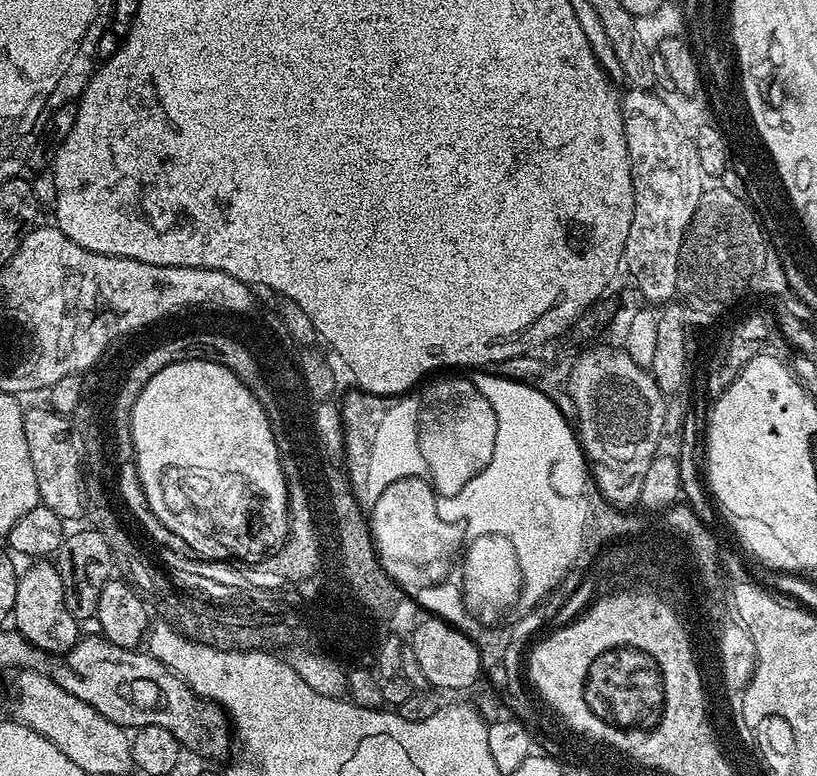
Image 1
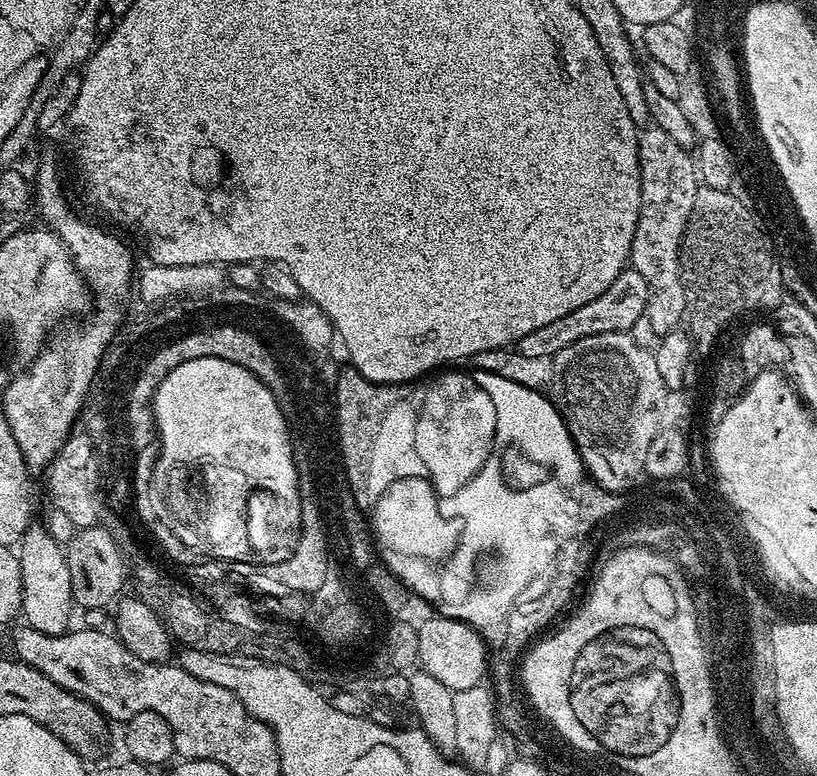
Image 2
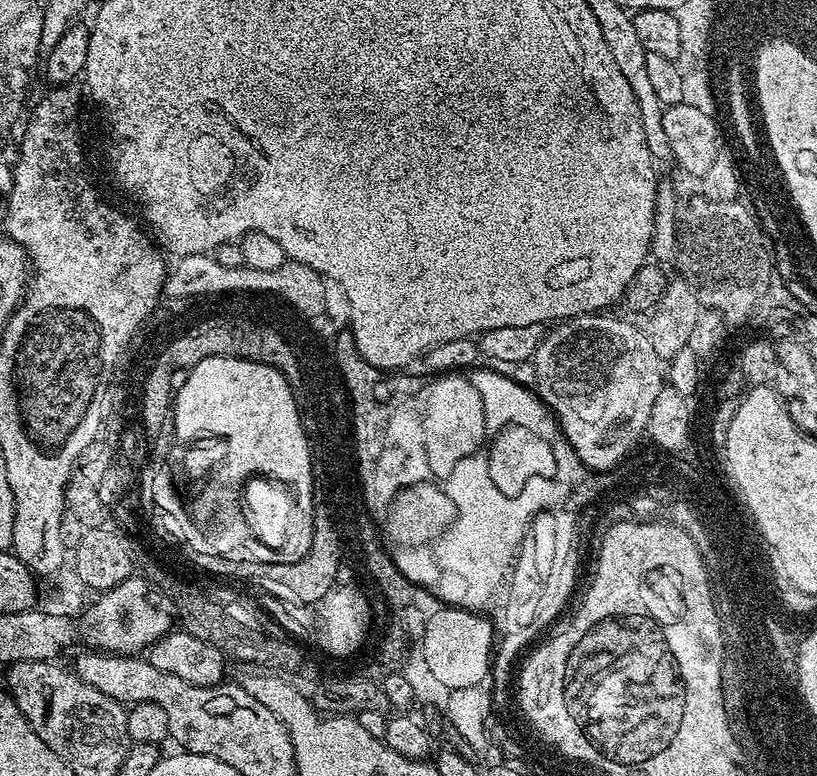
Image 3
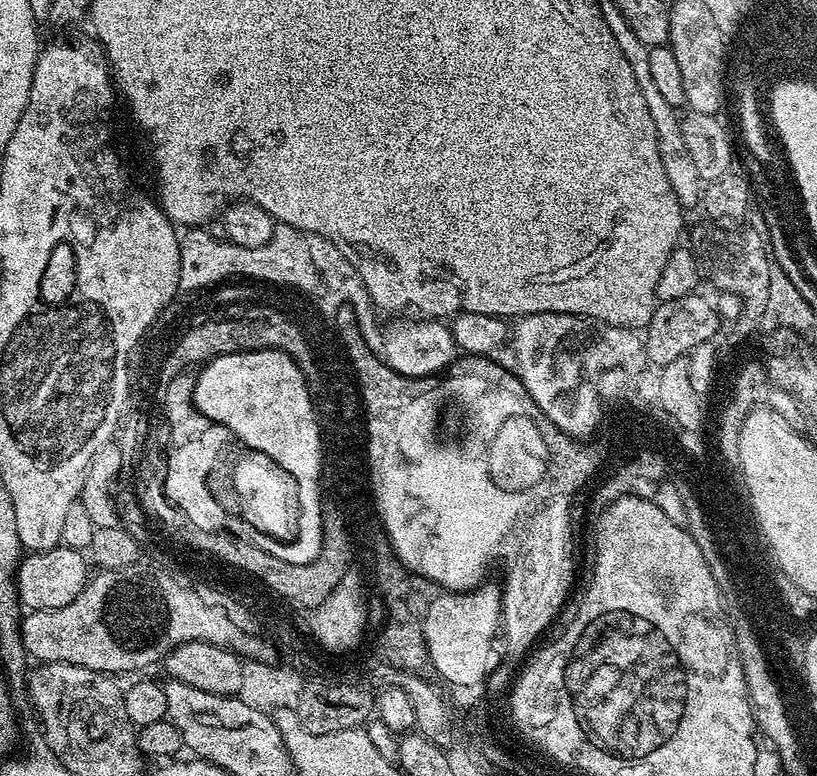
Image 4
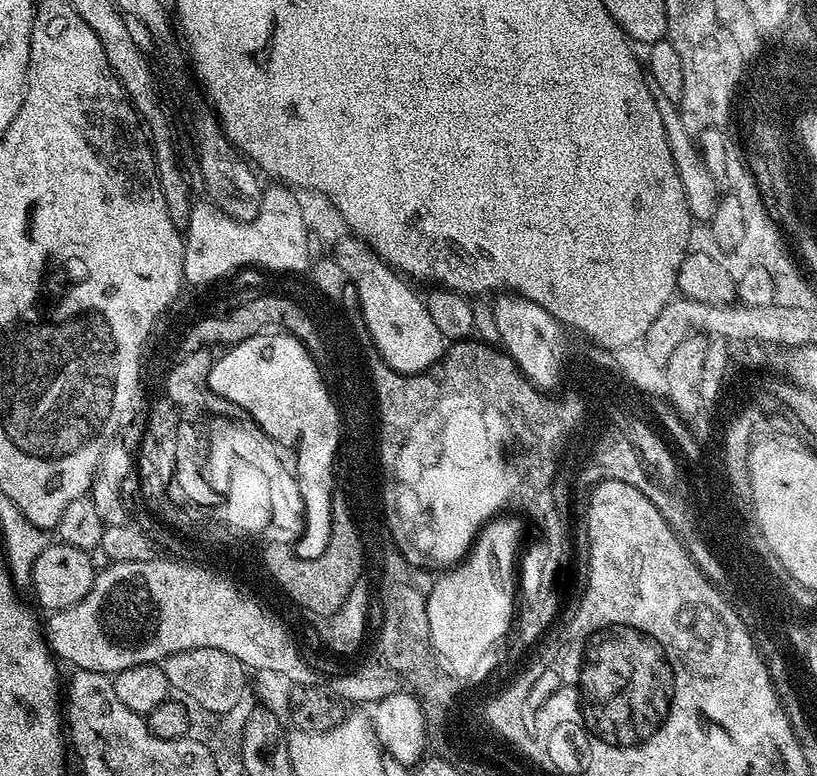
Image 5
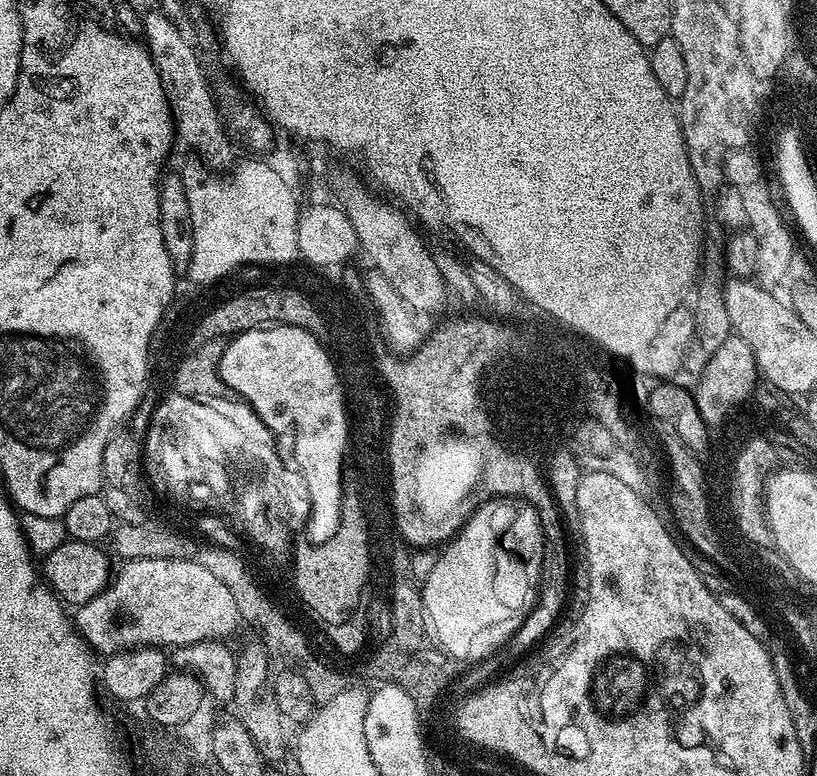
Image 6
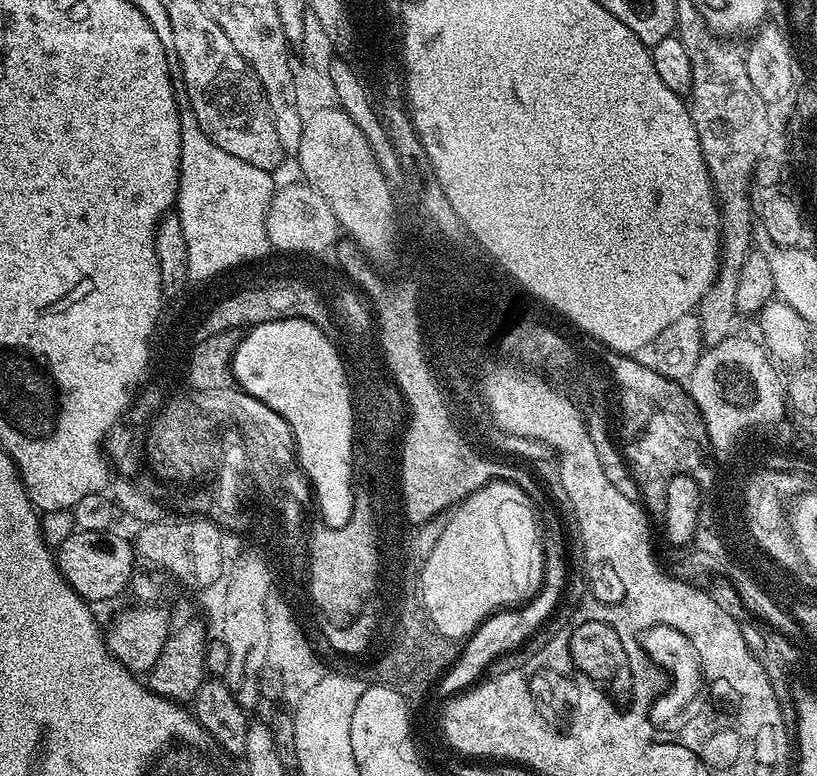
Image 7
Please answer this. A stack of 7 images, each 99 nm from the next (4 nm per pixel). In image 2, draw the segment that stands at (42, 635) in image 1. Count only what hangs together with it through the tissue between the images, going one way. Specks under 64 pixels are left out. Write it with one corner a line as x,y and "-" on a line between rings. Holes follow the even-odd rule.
33,523
18,541
20,573
22,574
22,616
27,627
42,634
62,636
69,631
72,620
72,579
70,566
61,541
49,534
43,523

